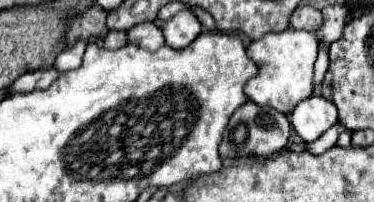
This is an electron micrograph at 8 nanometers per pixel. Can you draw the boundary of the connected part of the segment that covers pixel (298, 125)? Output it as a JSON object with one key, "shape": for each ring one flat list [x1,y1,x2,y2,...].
{"shape":[[317,95,297,103,291,113,293,129,307,143,321,137,335,123,337,123,337,107,331,101]]}

